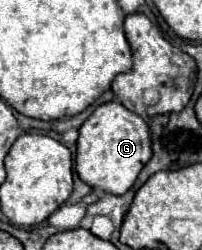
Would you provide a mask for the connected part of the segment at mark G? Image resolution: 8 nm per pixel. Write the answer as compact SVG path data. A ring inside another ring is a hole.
M120 101L100 105L80 127L76 173L84 183L88 183L94 189L124 195L134 185L138 173L150 157L152 151L148 123L140 115L128 111Z

